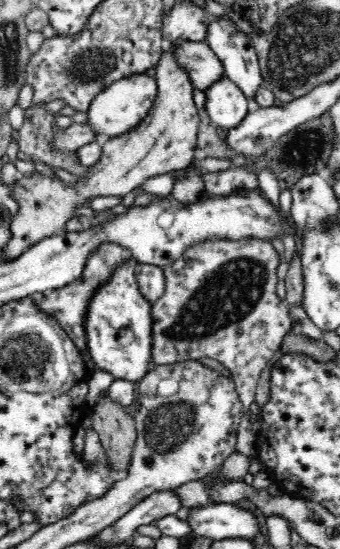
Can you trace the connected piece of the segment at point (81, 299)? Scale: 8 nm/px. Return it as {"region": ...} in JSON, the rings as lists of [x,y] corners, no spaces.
{"region":[[[106,243],[100,249],[93,251],[89,258],[88,263],[86,263],[86,269],[78,281],[66,285],[66,287],[42,293],[39,299],[39,308],[53,315],[61,323],[64,332],[68,333],[71,339],[74,339],[74,344],[82,353],[88,353],[85,321],[94,292],[104,284],[108,284],[118,267],[122,267],[124,263],[133,260],[130,250],[120,245],[111,245],[110,243]]]}

